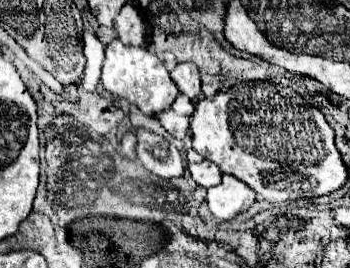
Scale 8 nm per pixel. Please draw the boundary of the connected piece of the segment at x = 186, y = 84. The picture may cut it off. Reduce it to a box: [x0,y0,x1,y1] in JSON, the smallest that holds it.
[170,64,202,100]

